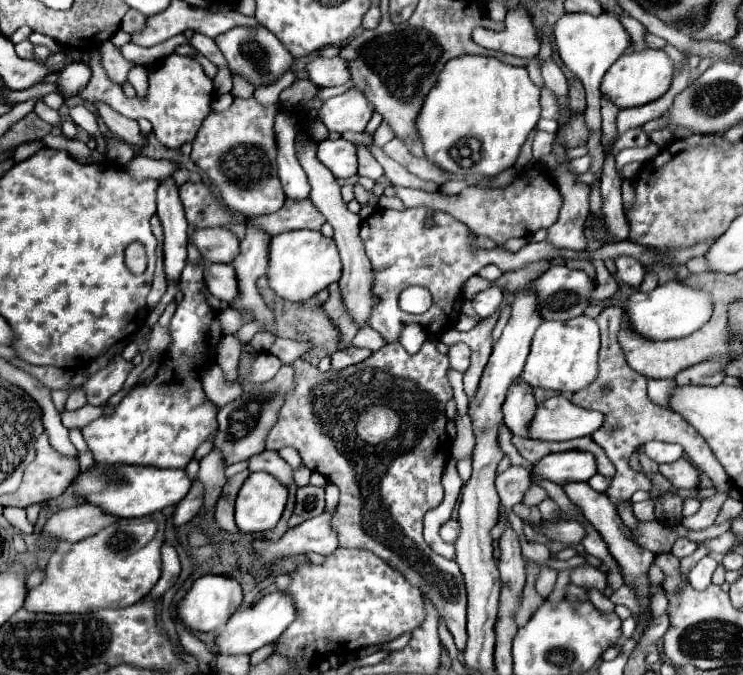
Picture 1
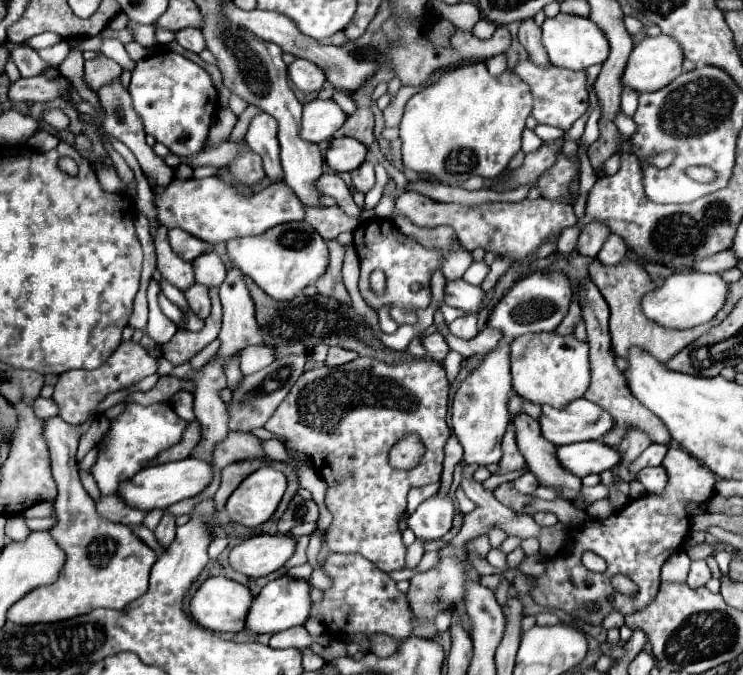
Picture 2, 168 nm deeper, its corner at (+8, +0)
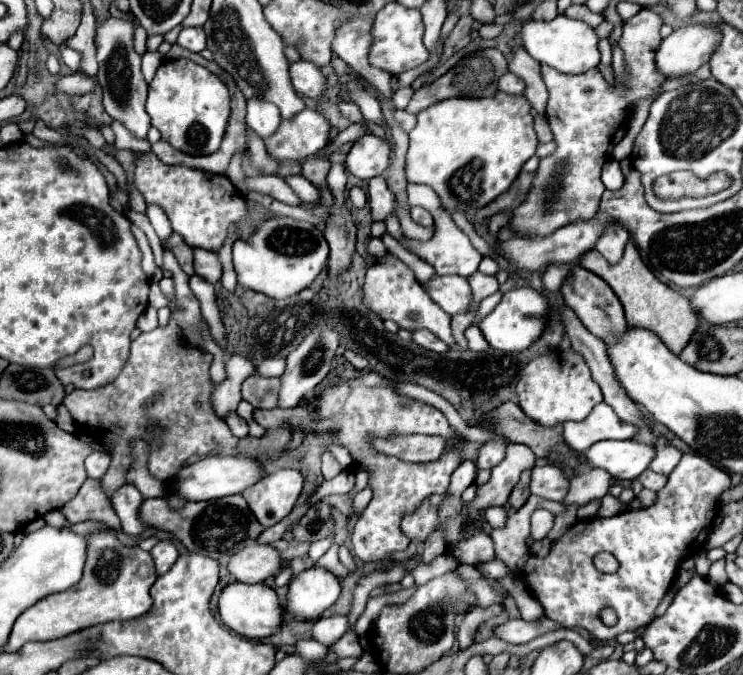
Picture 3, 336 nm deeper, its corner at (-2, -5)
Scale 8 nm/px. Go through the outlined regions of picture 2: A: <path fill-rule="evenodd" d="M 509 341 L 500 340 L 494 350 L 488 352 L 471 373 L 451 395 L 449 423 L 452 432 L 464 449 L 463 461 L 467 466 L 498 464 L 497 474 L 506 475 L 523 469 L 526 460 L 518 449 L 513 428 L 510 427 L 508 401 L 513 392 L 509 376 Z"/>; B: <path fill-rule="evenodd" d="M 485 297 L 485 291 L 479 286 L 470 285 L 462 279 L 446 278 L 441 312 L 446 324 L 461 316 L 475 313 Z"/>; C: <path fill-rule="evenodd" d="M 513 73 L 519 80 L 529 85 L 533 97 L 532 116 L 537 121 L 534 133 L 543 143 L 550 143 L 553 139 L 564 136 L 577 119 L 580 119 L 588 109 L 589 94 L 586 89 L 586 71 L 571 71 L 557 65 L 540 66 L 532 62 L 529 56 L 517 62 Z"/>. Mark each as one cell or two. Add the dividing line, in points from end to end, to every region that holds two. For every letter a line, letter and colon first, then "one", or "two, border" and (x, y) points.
A: two, border (509, 426), (501, 438), (500, 451), (502, 453), (497, 463)
B: two, border (442, 303), (444, 302), (450, 306), (471, 312)
C: two, border (539, 123), (550, 124), (565, 132)

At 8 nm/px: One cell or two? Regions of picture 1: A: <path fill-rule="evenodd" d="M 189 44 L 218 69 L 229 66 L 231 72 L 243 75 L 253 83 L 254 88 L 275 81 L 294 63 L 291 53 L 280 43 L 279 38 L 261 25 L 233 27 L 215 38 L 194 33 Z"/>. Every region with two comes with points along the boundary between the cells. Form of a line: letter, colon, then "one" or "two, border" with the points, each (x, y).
A: two, border (215, 38), (215, 43), (226, 60), (227, 65)

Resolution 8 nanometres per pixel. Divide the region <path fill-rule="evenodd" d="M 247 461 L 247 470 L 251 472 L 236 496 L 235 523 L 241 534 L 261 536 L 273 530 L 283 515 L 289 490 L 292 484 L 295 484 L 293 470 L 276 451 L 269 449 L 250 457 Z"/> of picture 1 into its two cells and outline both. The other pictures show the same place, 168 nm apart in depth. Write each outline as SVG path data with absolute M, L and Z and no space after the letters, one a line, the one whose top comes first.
M265 449L262 453L247 460L251 472L265 472L273 475L285 488L291 488L294 482L292 466L288 465L280 455L273 450Z
M250 472L235 500L239 532L261 536L273 530L283 515L289 490L269 473Z

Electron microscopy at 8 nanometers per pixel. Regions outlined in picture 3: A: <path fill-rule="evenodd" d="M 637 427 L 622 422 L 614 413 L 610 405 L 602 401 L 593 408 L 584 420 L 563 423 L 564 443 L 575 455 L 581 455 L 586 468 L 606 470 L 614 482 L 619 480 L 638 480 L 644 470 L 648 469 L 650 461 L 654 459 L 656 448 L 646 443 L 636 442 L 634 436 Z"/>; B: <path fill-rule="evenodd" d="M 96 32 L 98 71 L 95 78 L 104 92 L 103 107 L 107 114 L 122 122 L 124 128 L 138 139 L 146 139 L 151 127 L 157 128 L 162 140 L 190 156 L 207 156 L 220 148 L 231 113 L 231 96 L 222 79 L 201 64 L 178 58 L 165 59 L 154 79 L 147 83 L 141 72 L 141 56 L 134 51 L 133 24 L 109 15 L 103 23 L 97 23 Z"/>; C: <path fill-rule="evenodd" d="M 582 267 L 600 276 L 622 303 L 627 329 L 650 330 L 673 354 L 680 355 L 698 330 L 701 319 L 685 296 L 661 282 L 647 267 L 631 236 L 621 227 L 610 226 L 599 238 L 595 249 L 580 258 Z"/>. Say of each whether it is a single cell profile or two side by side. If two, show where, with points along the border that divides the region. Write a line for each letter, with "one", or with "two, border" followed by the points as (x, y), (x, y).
A: two, border (632, 439), (603, 439), (594, 443), (581, 455)
B: two, border (148, 83), (144, 109), (149, 116), (152, 126)
C: two, border (630, 238), (622, 256), (613, 264), (609, 263), (595, 248)

